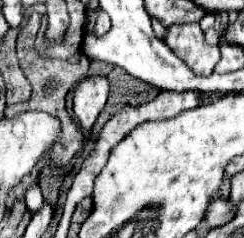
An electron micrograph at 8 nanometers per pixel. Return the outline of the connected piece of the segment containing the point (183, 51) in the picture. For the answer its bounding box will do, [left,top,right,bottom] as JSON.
[165,24,219,76]

